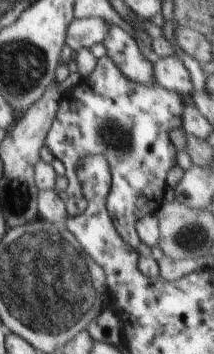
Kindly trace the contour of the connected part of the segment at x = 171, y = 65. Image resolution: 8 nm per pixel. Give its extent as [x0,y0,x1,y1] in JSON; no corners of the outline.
[153,55,194,96]

